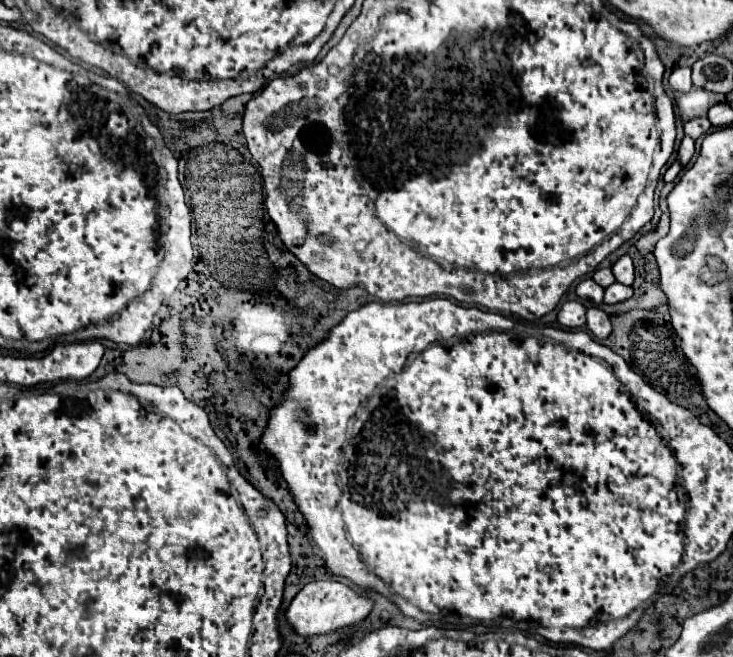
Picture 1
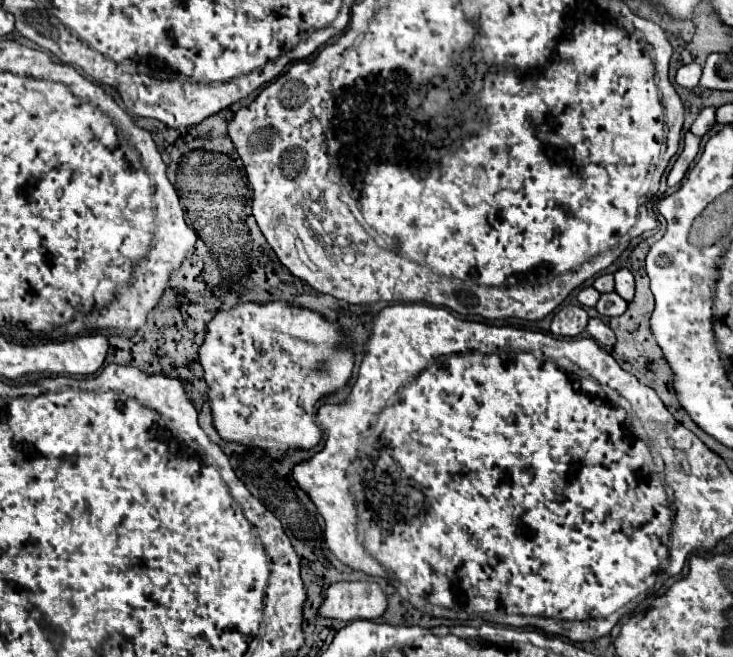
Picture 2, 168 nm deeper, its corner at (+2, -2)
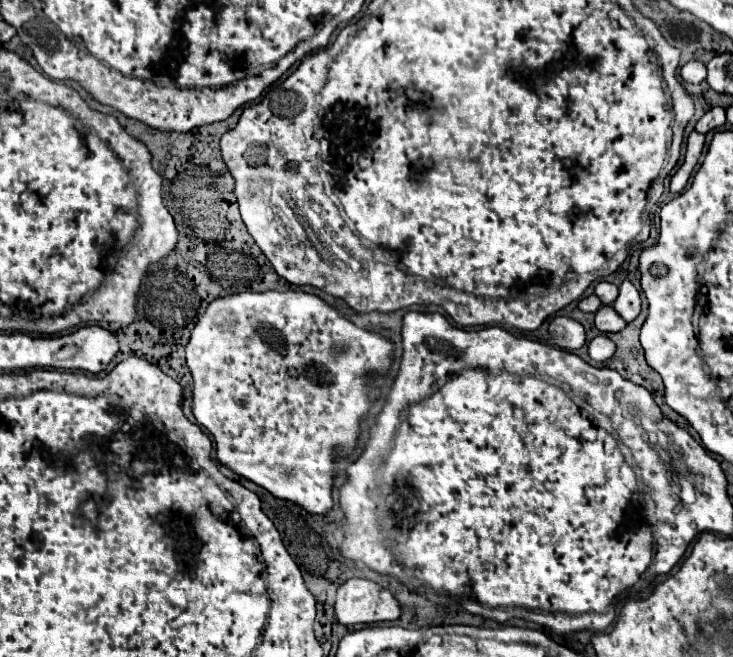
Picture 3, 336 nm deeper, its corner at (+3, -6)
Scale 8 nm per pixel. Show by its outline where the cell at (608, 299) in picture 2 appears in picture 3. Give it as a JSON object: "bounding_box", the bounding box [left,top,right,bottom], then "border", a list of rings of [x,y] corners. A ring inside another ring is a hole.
{"bounding_box":[596,304,626,332],"border":[[[608,304],[600,306],[596,312],[596,328],[600,332],[620,332],[626,326],[622,316]]]}

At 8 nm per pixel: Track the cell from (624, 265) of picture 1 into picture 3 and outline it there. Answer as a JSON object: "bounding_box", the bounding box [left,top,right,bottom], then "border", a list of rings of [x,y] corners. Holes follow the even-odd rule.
{"bounding_box":[612,280,640,322],"border":[[[624,280],[620,286],[618,298],[612,302],[616,312],[626,320],[632,322],[640,314],[640,294],[630,280]]]}

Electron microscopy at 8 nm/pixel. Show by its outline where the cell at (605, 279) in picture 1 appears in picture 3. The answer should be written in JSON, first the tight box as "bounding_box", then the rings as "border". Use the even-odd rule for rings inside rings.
{"bounding_box":[594,280,618,304],"border":[[[602,280],[602,282],[596,284],[596,292],[594,294],[602,300],[602,304],[612,304],[616,300],[616,296],[618,296],[618,286]]]}

